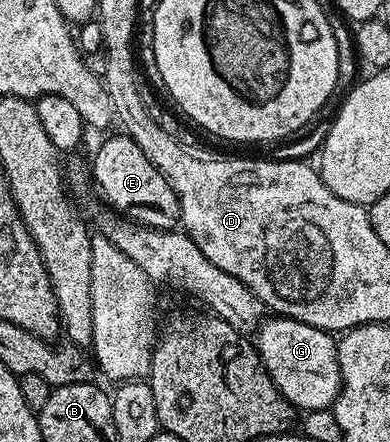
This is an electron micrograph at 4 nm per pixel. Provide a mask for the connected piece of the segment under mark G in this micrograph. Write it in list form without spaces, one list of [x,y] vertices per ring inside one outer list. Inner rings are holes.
[[[271,316],[258,327],[253,345],[273,384],[296,411],[329,410],[334,407],[339,389],[343,387],[339,347],[334,333],[292,318]]]

